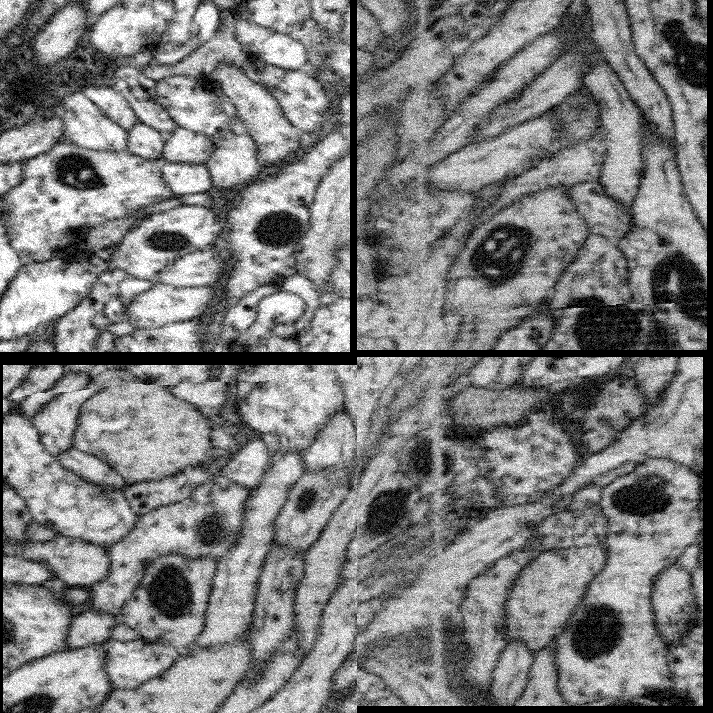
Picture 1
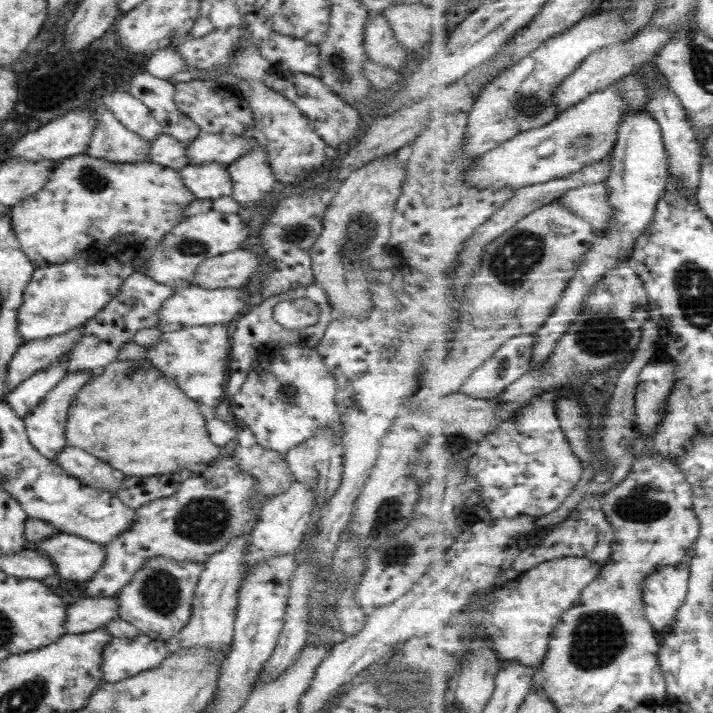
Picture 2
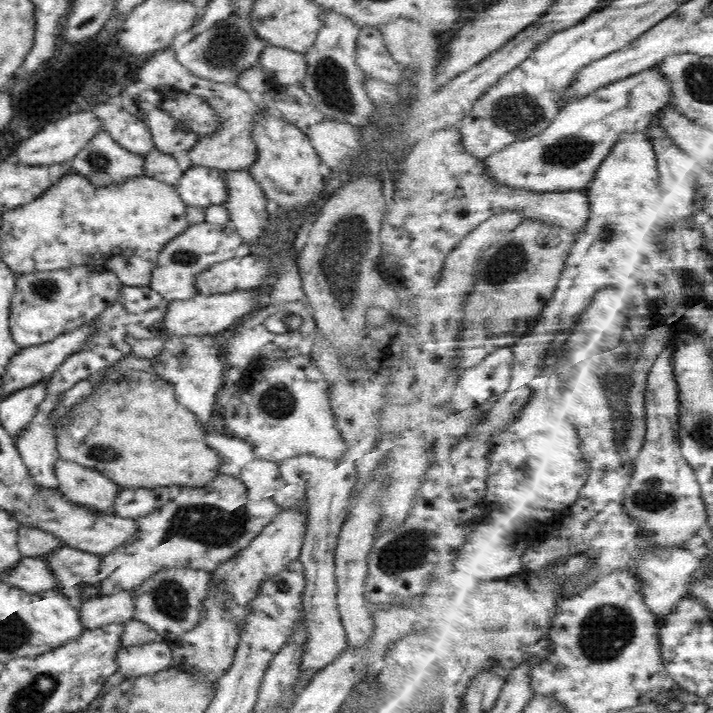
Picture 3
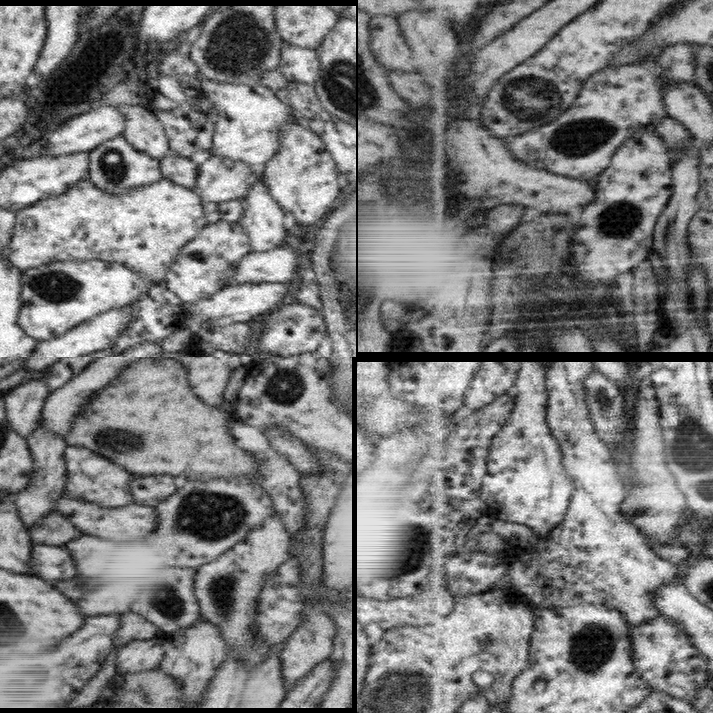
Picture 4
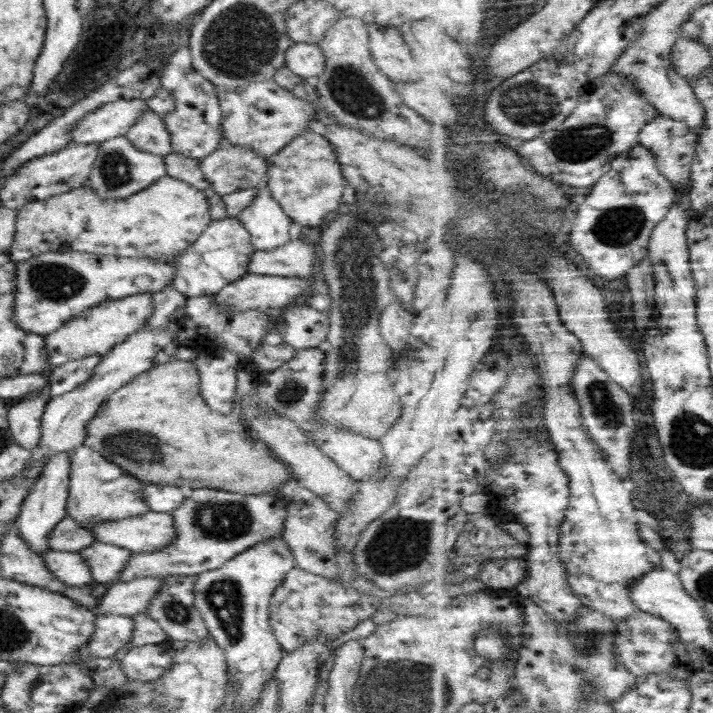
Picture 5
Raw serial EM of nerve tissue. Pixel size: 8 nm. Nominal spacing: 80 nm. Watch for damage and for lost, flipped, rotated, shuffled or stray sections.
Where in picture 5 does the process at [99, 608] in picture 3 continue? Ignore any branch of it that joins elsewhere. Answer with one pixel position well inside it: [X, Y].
[130, 599]

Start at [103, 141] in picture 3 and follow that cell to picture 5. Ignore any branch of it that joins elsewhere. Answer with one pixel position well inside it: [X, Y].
[120, 170]

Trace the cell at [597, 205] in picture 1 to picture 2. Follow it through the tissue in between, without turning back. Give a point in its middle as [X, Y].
[591, 201]

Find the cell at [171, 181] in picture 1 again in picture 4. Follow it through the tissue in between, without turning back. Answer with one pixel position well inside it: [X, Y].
[217, 180]

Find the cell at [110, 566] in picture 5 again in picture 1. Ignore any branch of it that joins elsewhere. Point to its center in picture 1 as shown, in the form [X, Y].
[79, 565]

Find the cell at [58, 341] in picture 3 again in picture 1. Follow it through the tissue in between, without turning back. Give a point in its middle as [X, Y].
[11, 369]

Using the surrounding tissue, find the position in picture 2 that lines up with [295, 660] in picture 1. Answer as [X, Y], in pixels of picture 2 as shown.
[283, 652]

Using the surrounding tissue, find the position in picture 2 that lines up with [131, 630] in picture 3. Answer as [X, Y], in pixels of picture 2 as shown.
[125, 629]

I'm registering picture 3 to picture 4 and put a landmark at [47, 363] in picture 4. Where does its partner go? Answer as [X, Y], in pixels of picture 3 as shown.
[41, 377]

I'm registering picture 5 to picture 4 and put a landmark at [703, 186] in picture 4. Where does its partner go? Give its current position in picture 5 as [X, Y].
[702, 191]

